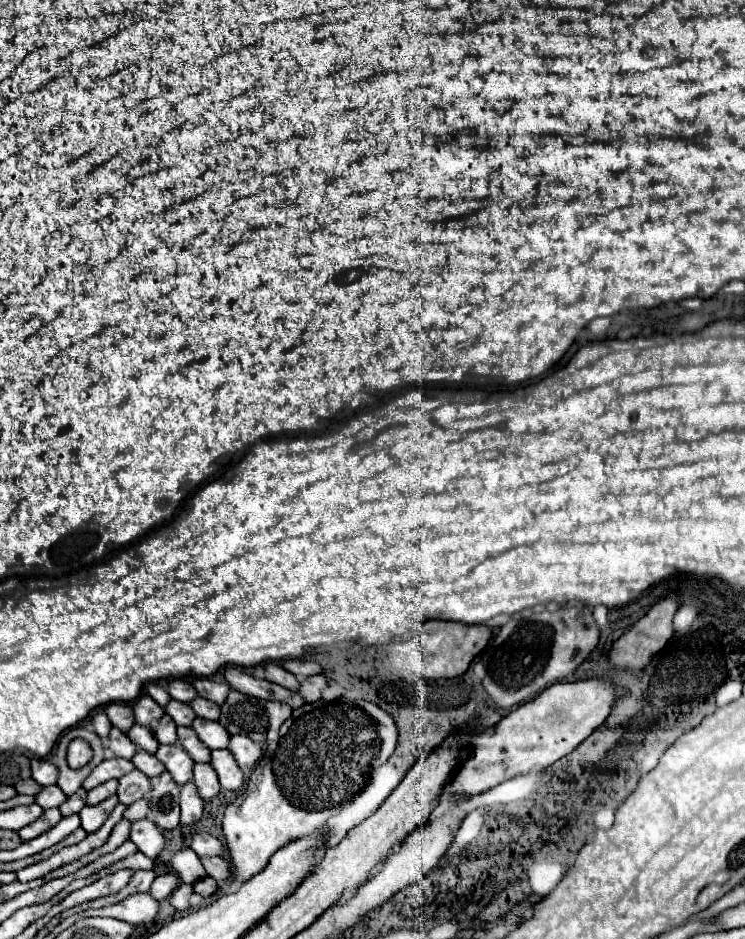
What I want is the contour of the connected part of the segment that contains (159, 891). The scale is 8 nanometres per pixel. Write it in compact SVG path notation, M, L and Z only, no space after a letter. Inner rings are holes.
M165 873L161 877L157 877L151 885L151 895L157 899L157 901L163 901L165 897L169 897L173 893L173 889L179 885L179 877L175 873Z

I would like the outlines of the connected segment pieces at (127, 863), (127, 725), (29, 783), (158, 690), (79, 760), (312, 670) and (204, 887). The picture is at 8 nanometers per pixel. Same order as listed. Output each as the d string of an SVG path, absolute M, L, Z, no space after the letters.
M137 851L137 853L131 855L129 859L123 859L123 861L115 863L115 865L111 865L111 871L105 869L105 875L115 873L115 871L119 871L119 869L133 869L133 871L137 871L137 869L153 869L153 859L149 859L149 857L145 857L141 851Z
M111 703L105 711L111 719L111 723L115 727L119 727L123 733L127 733L131 727L133 727L133 707L131 705L125 705L125 703Z
M27 779L27 781L19 781L19 783L15 785L15 789L17 789L17 793L23 793L23 795L37 795L43 787L37 785L37 781Z
M149 683L149 685L147 685L147 693L149 693L161 707L163 707L167 701L171 701L171 699L169 699L169 693L167 693L159 683Z
M81 739L71 741L67 753L69 753L69 755L67 755L67 761L69 761L71 767L83 767L83 765L87 765L87 763L91 761L91 757L93 757L93 749L89 749L89 745L87 745L85 741L81 741Z
M287 659L283 663L283 667L287 671L291 671L297 677L311 677L321 673L321 665L317 661L301 661L301 659Z
M205 877L205 879L197 881L197 883L193 885L193 889L195 889L195 893L199 893L199 895L203 895L203 897L211 897L211 895L217 891L217 881L211 879L211 877Z

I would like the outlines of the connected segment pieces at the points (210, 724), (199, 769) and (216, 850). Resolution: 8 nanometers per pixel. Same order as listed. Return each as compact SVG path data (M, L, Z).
M197 717L191 727L197 731L199 739L201 739L209 749L223 749L223 747L229 745L229 737L231 737L231 735L229 735L229 731L227 731L221 723L217 723L217 721L205 721L205 719Z
M195 763L195 779L193 779L193 783L197 785L197 791L201 793L201 799L205 799L205 801L215 797L219 793L219 789L221 789L217 773L209 763Z
M199 833L191 841L191 849L199 857L209 857L209 855L223 855L223 843L207 833Z

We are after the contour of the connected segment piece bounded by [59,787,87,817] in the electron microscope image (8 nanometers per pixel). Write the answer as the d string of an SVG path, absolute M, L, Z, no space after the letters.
M81 787L81 789L77 789L77 793L75 795L71 795L59 809L61 809L61 813L63 813L63 817L69 817L69 815L75 815L75 813L79 813L83 807L85 807L85 801L87 799L87 791Z

